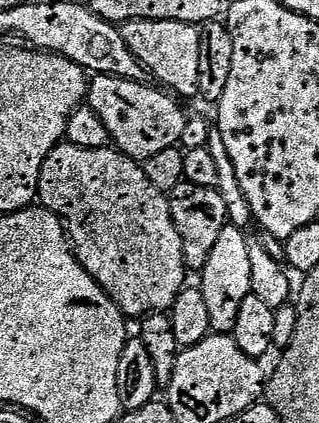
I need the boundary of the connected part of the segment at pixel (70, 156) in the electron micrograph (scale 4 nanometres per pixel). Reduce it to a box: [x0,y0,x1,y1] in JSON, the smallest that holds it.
[37,142,187,318]

